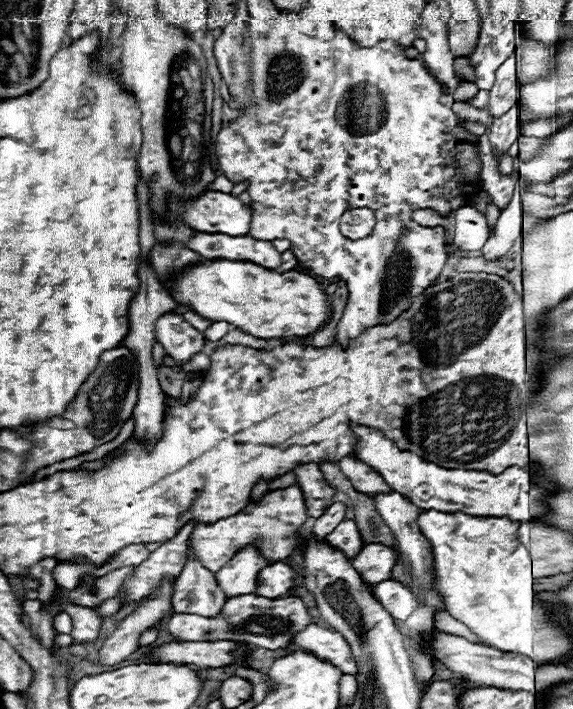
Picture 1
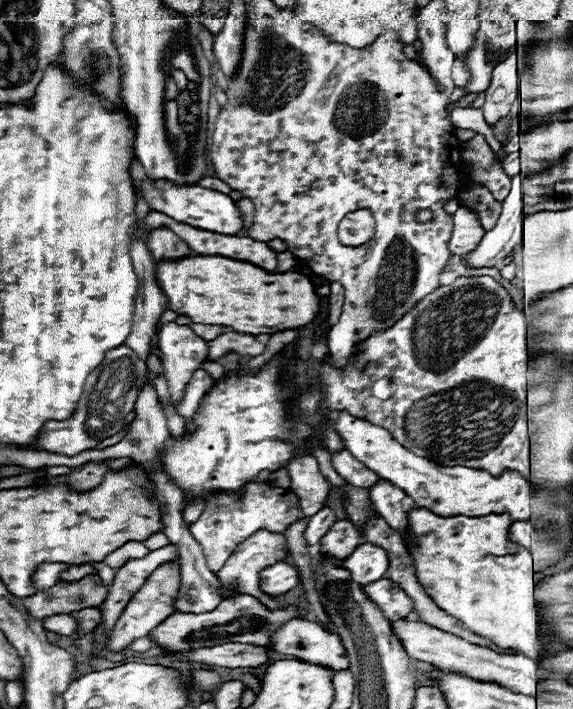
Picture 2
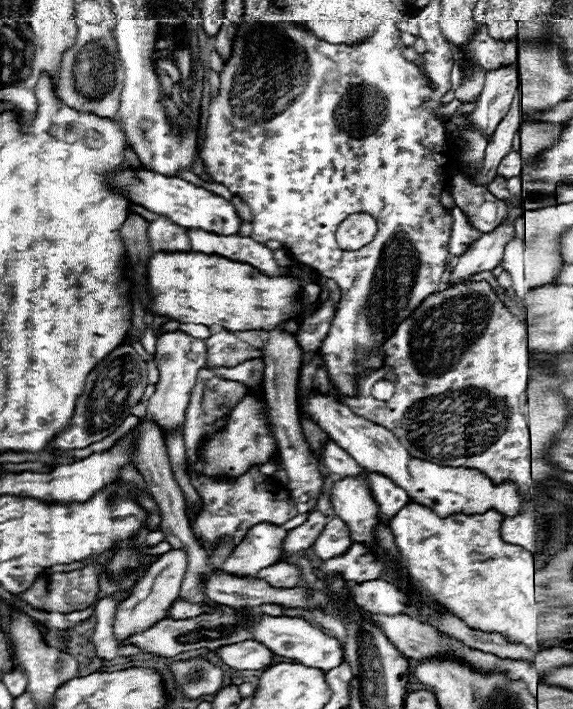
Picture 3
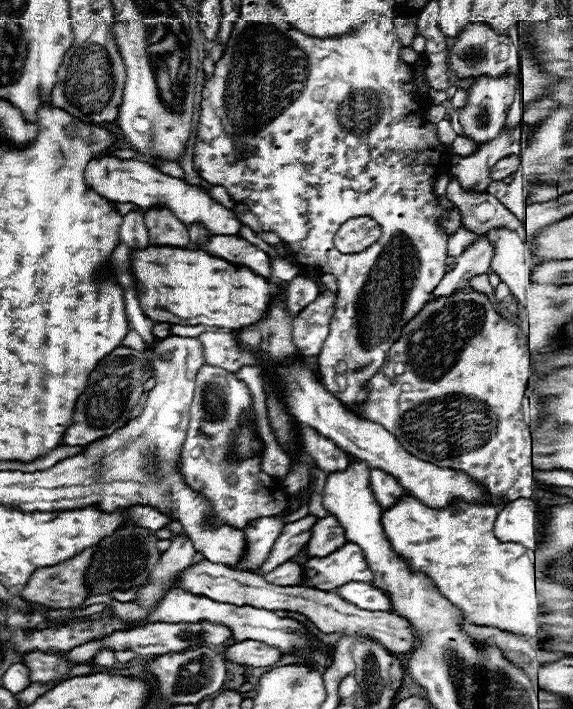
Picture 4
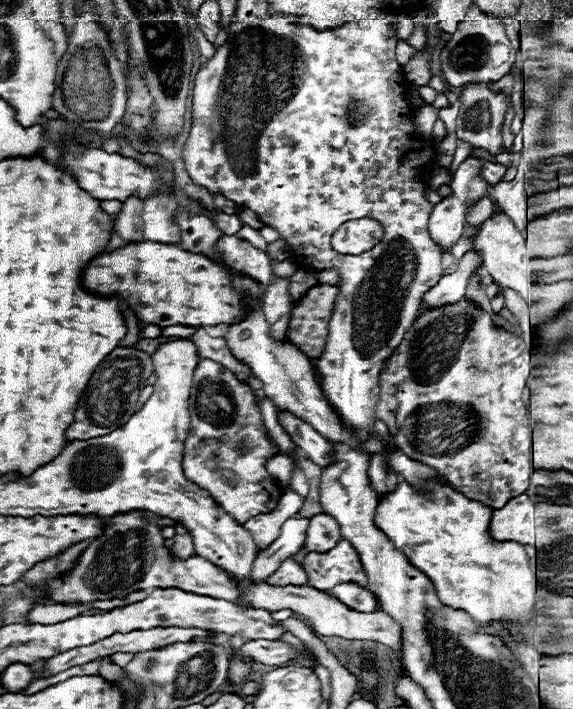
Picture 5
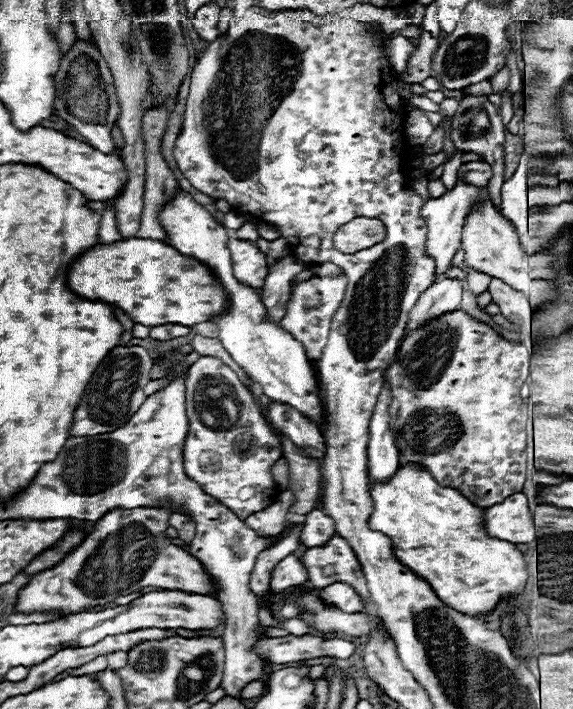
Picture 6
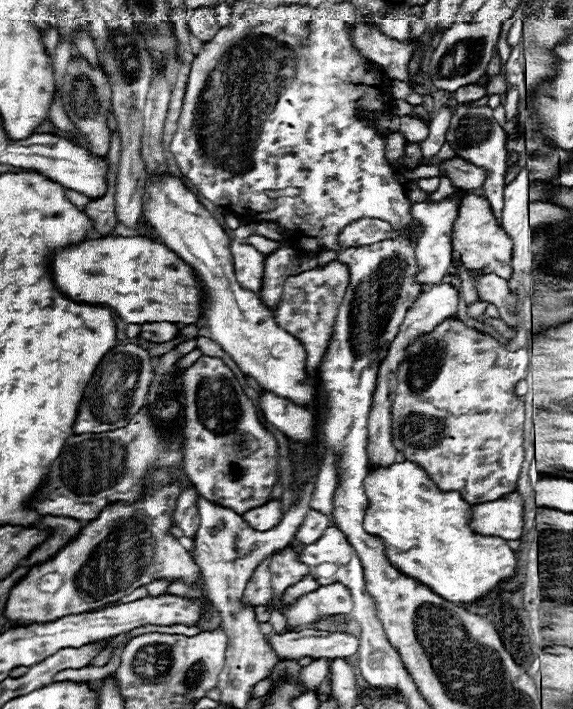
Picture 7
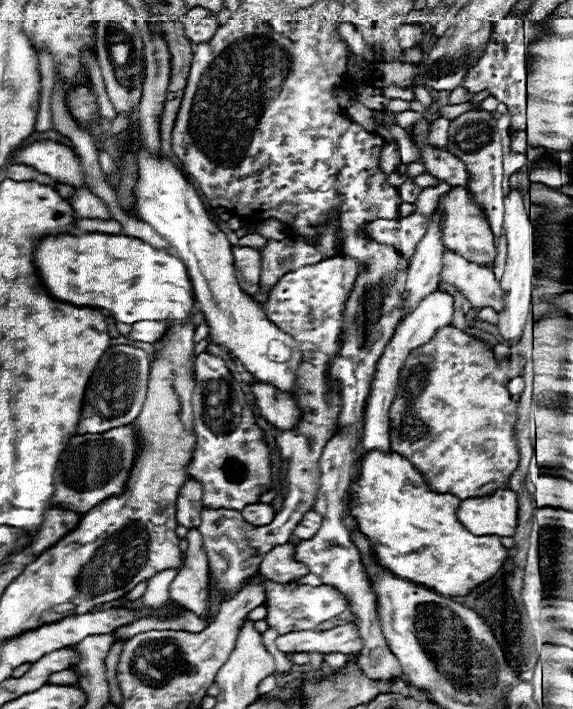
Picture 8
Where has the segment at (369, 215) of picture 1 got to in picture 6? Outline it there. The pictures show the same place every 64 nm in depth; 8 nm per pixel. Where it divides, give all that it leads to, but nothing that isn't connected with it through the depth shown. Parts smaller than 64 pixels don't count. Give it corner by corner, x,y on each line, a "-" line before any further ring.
356,218
340,226
334,234
334,246
342,252
356,252
382,242
386,226
376,218

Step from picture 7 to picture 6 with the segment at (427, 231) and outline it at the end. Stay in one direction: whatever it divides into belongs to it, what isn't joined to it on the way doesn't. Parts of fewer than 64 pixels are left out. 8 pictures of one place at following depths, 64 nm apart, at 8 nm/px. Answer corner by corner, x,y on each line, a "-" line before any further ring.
462,180
456,182
456,186
452,190
448,190
444,196
440,198
434,198
430,202
424,204
424,208
420,210
420,214
424,216
426,220
426,226
428,226
428,254
436,260
436,274
444,274
446,268
450,268
450,262
454,258
454,252
458,250
460,246
460,240
462,240
462,226
464,226
464,218
466,214
470,212
470,208
482,200
482,188
478,186
472,186
472,184
466,184

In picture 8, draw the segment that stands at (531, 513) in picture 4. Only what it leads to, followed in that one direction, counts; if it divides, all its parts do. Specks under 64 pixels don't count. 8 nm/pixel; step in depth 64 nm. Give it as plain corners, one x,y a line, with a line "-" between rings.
500,490
492,496
462,500
460,522
470,532
476,532
476,536
514,536
518,524
518,496
512,490

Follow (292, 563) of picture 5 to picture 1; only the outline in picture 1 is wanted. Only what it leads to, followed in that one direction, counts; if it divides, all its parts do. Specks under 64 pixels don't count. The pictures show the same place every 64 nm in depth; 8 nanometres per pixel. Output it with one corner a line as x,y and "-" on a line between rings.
276,562
260,570
258,576
258,596
264,598
280,598
294,586
294,570
284,564

